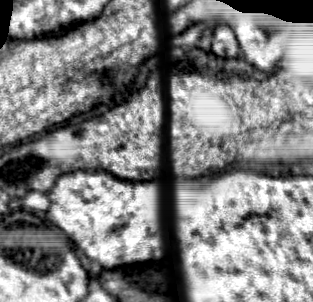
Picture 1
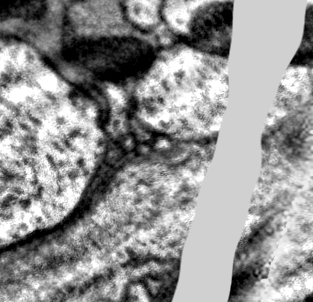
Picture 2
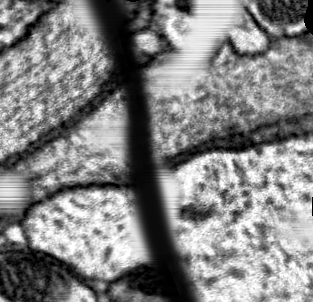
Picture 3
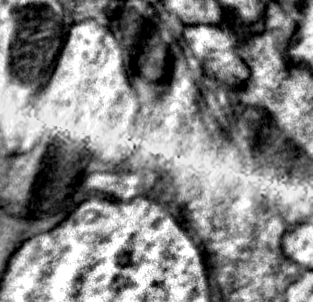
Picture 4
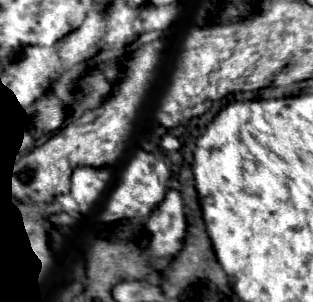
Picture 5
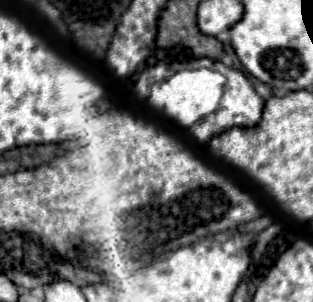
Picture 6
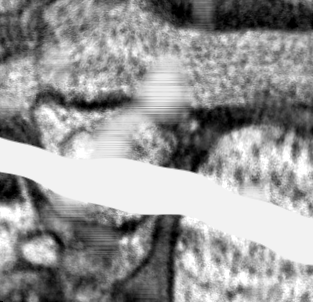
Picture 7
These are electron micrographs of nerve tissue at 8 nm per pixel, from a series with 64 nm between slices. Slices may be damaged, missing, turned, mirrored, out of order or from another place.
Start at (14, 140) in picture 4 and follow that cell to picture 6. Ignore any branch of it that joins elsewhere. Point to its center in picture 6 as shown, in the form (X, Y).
(215, 13)

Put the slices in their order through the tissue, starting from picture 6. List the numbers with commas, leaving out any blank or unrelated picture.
6, 7, 5, 1, 3, 2, 4

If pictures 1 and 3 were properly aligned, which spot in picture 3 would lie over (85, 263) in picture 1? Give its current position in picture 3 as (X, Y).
(84, 282)

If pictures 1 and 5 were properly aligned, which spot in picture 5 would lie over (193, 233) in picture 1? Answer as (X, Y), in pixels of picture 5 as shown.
(215, 173)

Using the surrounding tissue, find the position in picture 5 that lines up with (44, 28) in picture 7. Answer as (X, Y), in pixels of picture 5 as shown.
(63, 104)

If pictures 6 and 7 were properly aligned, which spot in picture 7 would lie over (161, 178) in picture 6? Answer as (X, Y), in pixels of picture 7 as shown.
(195, 48)

